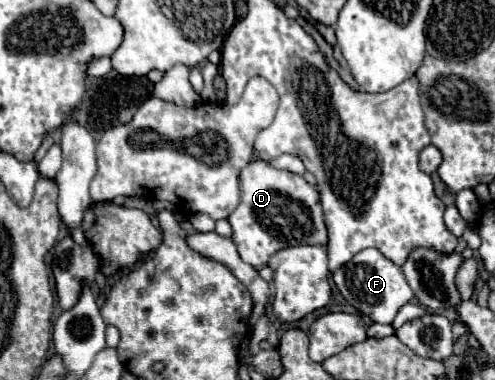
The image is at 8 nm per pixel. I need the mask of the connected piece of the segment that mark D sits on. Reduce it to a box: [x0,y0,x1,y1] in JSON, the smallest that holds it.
[227,160,327,270]

